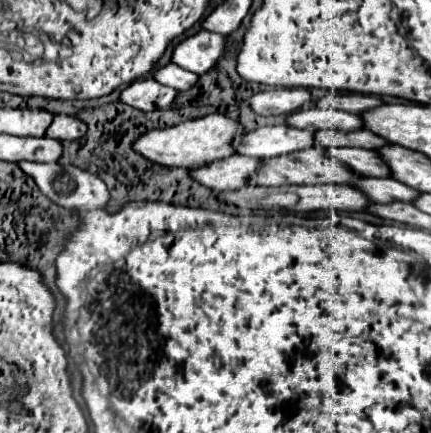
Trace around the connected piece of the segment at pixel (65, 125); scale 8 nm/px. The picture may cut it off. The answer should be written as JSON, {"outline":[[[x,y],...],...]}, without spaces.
{"outline":[[[55,115],[53,123],[47,129],[47,137],[55,137],[59,141],[71,141],[71,139],[81,139],[87,133],[87,125],[71,115]]]}

